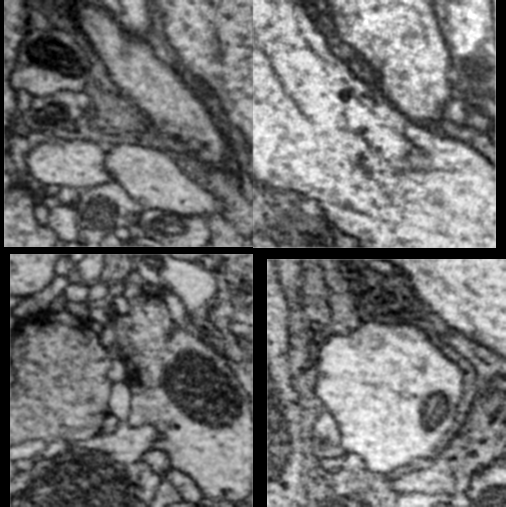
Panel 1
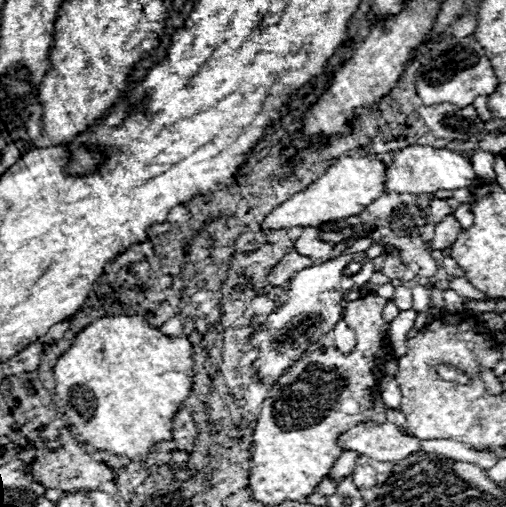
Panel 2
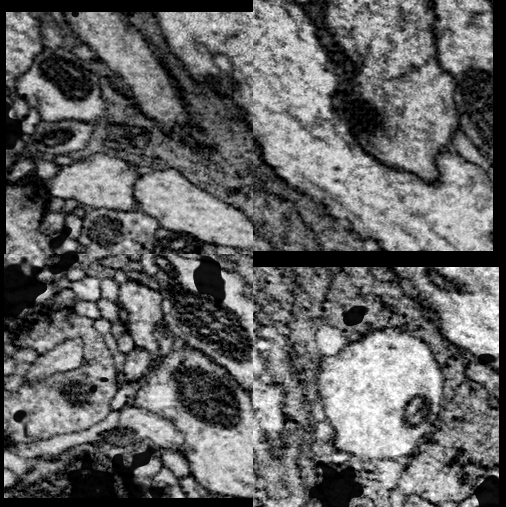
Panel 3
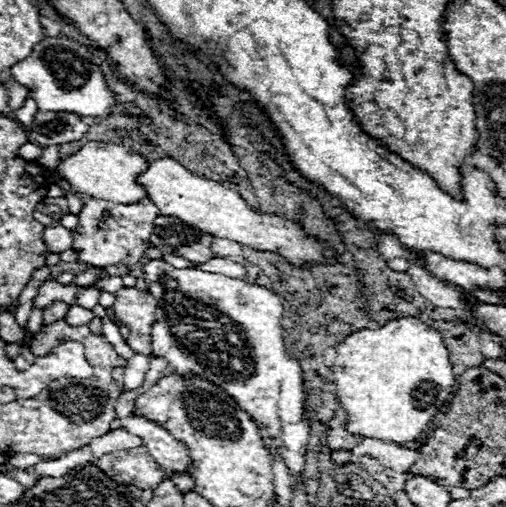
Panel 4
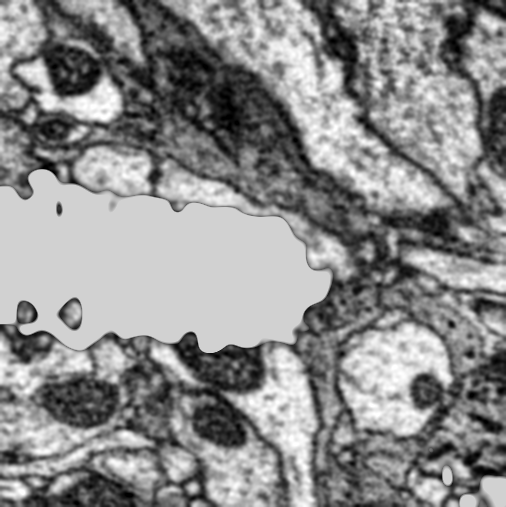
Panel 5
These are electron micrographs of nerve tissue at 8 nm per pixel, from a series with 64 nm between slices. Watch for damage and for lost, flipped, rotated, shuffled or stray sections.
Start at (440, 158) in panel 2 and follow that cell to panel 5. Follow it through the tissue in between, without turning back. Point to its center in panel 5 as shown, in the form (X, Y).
(122, 175)

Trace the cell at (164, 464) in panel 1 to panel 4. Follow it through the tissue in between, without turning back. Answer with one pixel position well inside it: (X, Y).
(185, 481)

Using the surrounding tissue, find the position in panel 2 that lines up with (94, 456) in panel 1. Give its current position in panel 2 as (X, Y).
(420, 456)

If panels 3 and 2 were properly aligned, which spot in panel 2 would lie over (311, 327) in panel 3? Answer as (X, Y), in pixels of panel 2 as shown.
(186, 314)

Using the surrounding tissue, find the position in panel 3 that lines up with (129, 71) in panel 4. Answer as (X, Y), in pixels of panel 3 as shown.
(135, 83)

